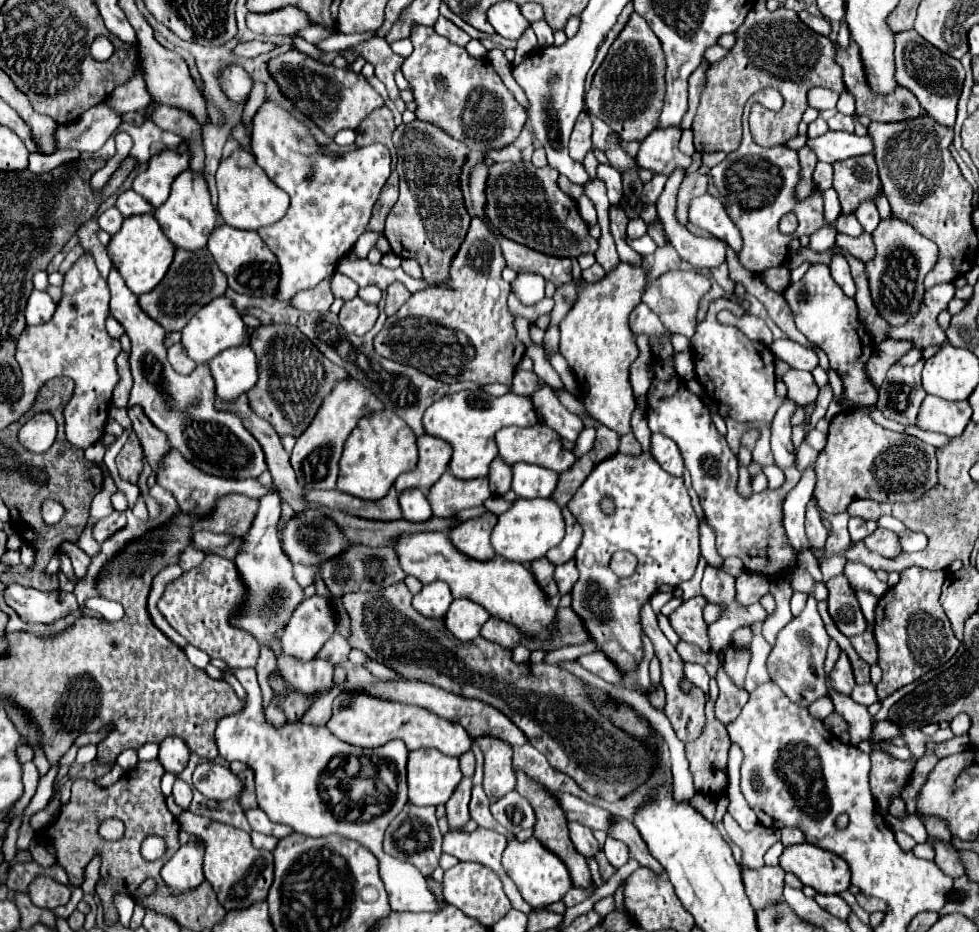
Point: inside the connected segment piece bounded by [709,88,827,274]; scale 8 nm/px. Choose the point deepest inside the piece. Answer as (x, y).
(757, 185)

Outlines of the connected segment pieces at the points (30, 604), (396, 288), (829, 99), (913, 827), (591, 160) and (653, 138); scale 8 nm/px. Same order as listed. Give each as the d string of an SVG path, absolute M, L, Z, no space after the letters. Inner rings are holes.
M21 584L5 586L3 600L27 624L53 624L79 608L77 598L71 592L41 592Z
M393 282L387 288L387 300L385 300L385 312L387 312L387 316L397 312L401 308L401 304L407 302L409 296L411 296L411 292L401 282Z
M815 88L809 92L809 106L817 108L817 110L827 110L827 108L835 108L839 100L837 92L825 90L825 88Z
M891 814L885 816L887 818L887 826L897 832L897 830L903 830L907 834L911 834L919 844L927 844L927 830L923 826L923 822L919 818L915 818L913 814L907 814L905 818L893 818Z
M591 150L587 156L585 156L585 160L583 160L583 166L585 166L587 174L589 174L589 180L595 180L595 178L597 178L597 166L599 166L599 160L595 158L593 150Z
M679 128L671 130L653 130L639 148L637 162L643 170L653 174L671 176L673 170L687 170L691 166L691 158L681 154L677 144L681 138Z

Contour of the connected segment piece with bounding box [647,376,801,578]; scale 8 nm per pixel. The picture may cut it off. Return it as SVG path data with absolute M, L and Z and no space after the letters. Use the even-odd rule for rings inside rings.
M673 376L669 382L653 380L649 388L649 408L647 408L647 420L649 430L669 436L681 450L685 468L691 472L693 490L701 498L701 506L705 512L707 522L713 526L717 534L717 554L721 558L725 556L737 556L743 560L745 570L763 574L765 578L783 576L795 562L797 562L797 550L789 544L785 530L783 530L783 502L791 488L801 478L801 472L797 470L797 460L789 470L785 472L785 482L777 490L765 490L759 494L751 494L749 498L743 498L737 492L737 458L731 452L731 448L725 442L725 436L721 436L711 422L709 410L703 404L703 400L695 394L691 394L685 386L685 382L679 376Z

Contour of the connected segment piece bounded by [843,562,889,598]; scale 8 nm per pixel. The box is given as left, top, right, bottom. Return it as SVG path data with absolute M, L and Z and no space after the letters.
M845 562L843 566L843 574L849 580L849 584L853 588L861 588L861 590L869 590L871 594L875 594L877 598L881 598L887 592L887 584L881 582L875 572L871 568L867 568L865 564L855 564L855 562Z

